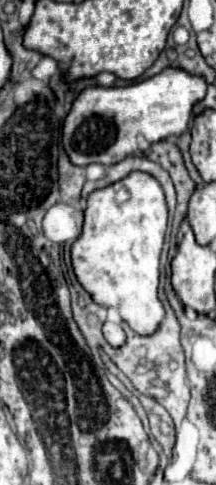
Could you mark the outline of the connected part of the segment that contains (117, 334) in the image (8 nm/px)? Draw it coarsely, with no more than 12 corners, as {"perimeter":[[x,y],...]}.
{"perimeter":[[115,322],[103,324],[103,334],[113,348],[125,340],[123,328]]}

